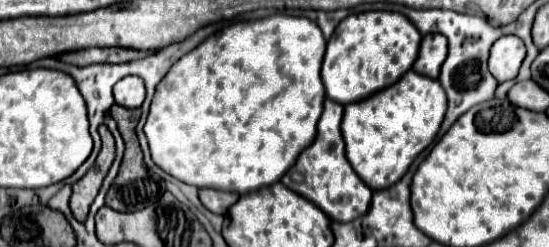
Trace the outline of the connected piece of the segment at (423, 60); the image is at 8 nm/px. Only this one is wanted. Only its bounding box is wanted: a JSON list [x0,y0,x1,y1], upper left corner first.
[413,33,447,79]

